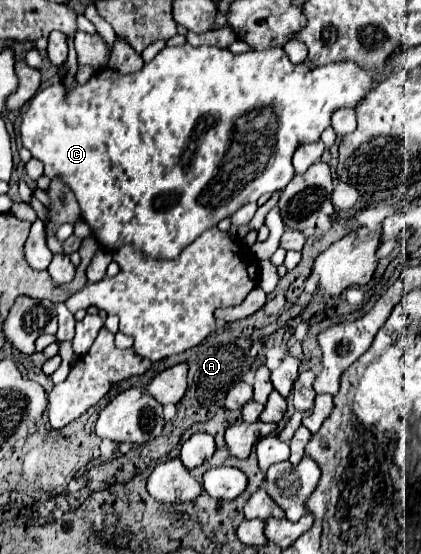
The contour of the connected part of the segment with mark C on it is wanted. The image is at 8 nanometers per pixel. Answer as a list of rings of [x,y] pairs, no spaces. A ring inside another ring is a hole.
[[[166,46],[152,62],[148,62],[140,72],[136,74],[120,74],[116,70],[100,70],[94,74],[86,84],[78,84],[72,92],[66,94],[66,90],[56,84],[40,90],[32,100],[28,110],[22,116],[20,136],[22,144],[32,152],[34,158],[38,158],[44,164],[44,174],[48,178],[54,178],[60,174],[66,184],[74,190],[76,200],[82,210],[82,220],[88,222],[92,228],[98,244],[110,252],[132,246],[136,252],[142,252],[144,256],[156,258],[156,260],[176,260],[180,252],[190,246],[204,230],[216,226],[222,218],[232,216],[238,208],[242,208],[248,202],[256,202],[262,194],[274,194],[282,190],[294,176],[292,168],[292,154],[302,144],[312,144],[320,140],[320,134],[330,126],[330,116],[336,108],[354,108],[368,92],[368,86],[372,84],[374,76],[378,72],[384,72],[386,66],[376,70],[362,70],[360,66],[352,62],[340,62],[340,64],[326,64],[320,68],[308,68],[306,64],[292,64],[288,60],[288,54],[284,48],[268,48],[264,52],[244,52],[244,54],[232,54],[228,48],[216,48],[216,46]]]

